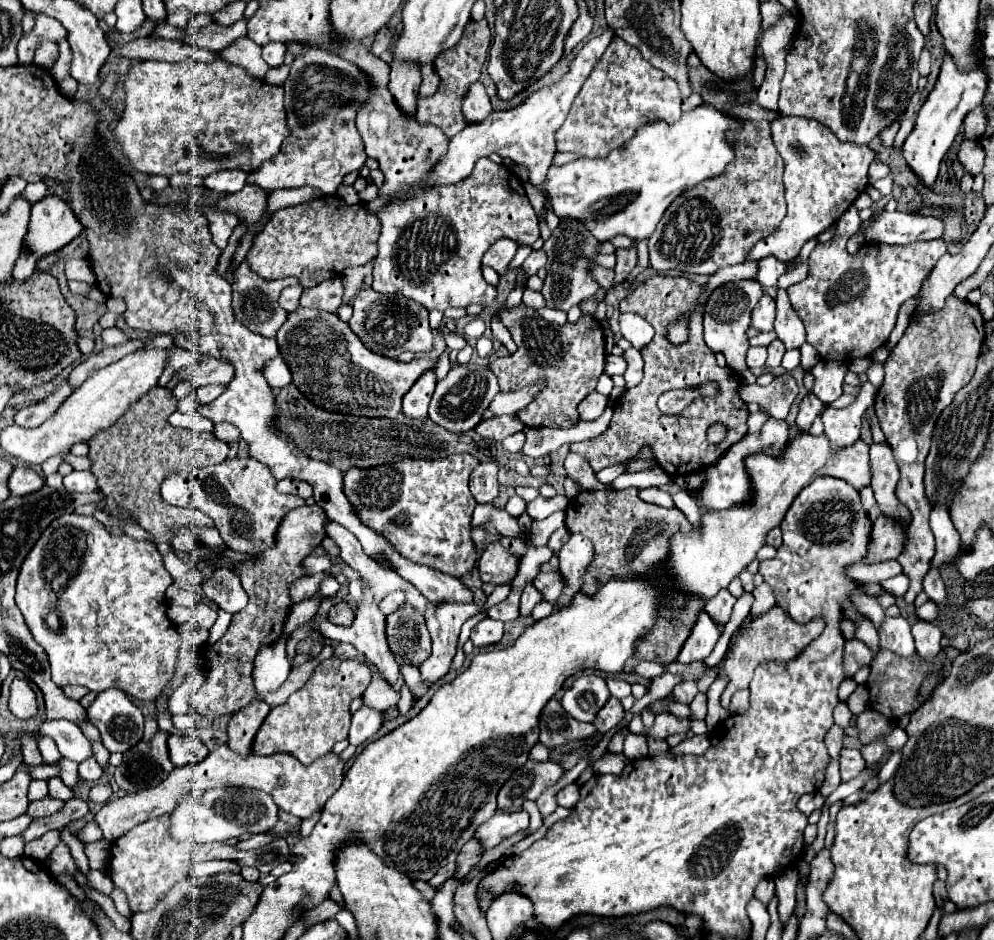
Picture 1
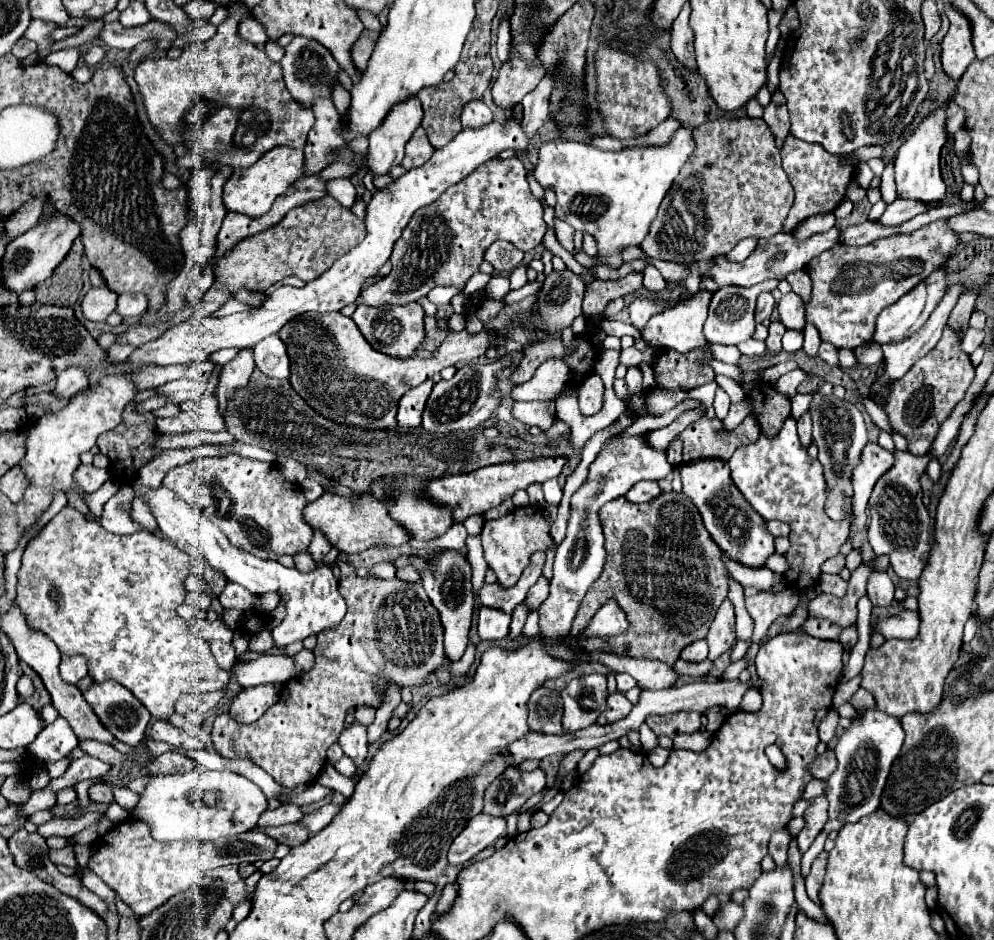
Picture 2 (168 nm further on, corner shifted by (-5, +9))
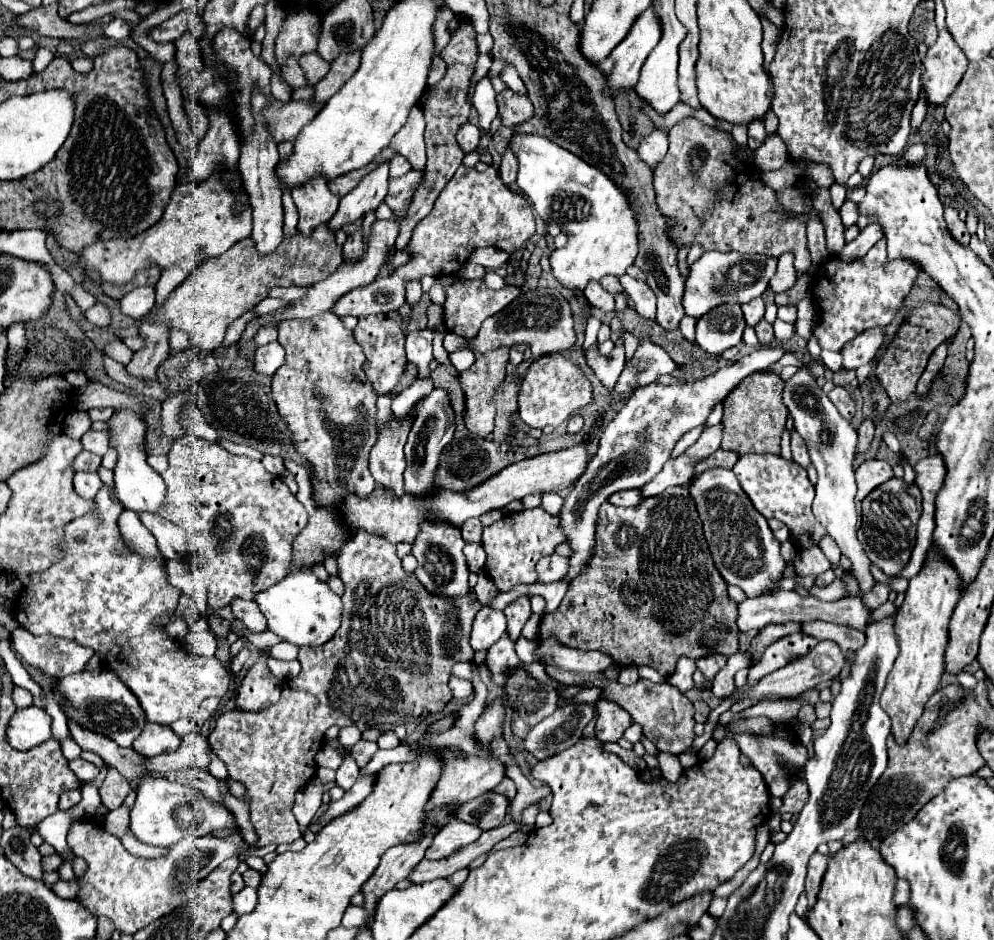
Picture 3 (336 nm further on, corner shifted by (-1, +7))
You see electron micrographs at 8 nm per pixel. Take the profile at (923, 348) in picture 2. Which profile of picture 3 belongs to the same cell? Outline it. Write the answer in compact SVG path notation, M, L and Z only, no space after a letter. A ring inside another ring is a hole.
M865 418L863 424L857 430L857 436L859 436L859 440L857 440L857 454L865 454L867 452L869 444L873 442L873 434L875 434L873 418Z

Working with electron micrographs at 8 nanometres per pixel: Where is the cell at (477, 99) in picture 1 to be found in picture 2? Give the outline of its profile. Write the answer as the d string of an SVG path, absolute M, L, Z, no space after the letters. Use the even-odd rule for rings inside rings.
M471 100L469 104L465 104L461 114L463 126L483 126L491 120L493 120L493 112L485 106L483 100Z

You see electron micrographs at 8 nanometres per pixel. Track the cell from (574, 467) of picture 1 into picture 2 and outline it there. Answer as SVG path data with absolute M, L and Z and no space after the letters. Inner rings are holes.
M637 482L633 488L629 488L625 498L639 504L639 502L647 502L647 500L657 498L659 494L661 494L661 488L657 482Z

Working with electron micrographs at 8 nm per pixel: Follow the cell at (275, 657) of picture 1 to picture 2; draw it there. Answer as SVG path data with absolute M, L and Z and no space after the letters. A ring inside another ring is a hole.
M161 486L157 490L145 492L145 496L149 498L153 514L159 522L159 530L171 542L187 544L187 546L201 550L201 554L211 564L211 568L215 568L217 572L227 576L227 580L245 586L249 592L277 592L281 596L281 600L285 600L287 616L283 618L283 622L279 626L275 626L271 630L277 648L285 648L285 646L293 644L295 640L303 640L311 634L319 634L321 628L327 630L327 628L339 624L341 618L345 616L347 606L337 590L337 580L331 572L331 566L323 564L317 570L303 574L297 568L285 568L277 560L261 560L261 558L253 556L251 552L241 552L241 548L229 544L229 538L217 526L213 526L203 512L191 508L183 500L177 500L177 496L173 496L171 490L165 490Z

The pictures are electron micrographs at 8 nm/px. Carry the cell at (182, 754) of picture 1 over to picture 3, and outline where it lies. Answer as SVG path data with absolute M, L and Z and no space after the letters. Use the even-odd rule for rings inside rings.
M147 724L133 742L133 750L141 756L157 756L163 752L173 752L181 744L181 738L169 726Z

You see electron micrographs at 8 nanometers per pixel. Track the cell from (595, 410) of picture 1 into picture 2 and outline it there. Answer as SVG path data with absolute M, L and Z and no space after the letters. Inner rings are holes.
M591 374L589 378L585 378L585 382L581 384L581 388L577 390L579 394L579 408L585 416L597 414L603 408L603 394L605 394L605 386L599 374Z

